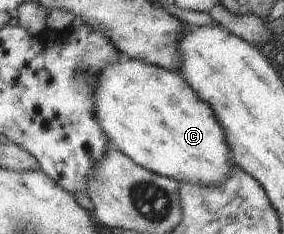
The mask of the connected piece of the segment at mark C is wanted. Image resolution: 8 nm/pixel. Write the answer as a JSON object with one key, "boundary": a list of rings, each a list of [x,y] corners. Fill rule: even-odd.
{"boundary":[[[121,52],[120,59],[111,67],[104,68],[104,70],[105,72],[101,72],[101,76],[97,78],[97,92],[95,92],[94,101],[96,102],[96,117],[104,128],[111,147],[127,155],[135,164],[141,165],[155,174],[176,180],[179,183],[216,187],[217,185],[222,185],[232,175],[233,168],[238,165],[236,164],[232,148],[228,143],[224,128],[217,120],[215,113],[212,114],[212,108],[204,100],[201,100],[200,96],[197,96],[197,93],[190,88],[187,81],[179,73],[174,73],[146,62],[133,60]]]}

